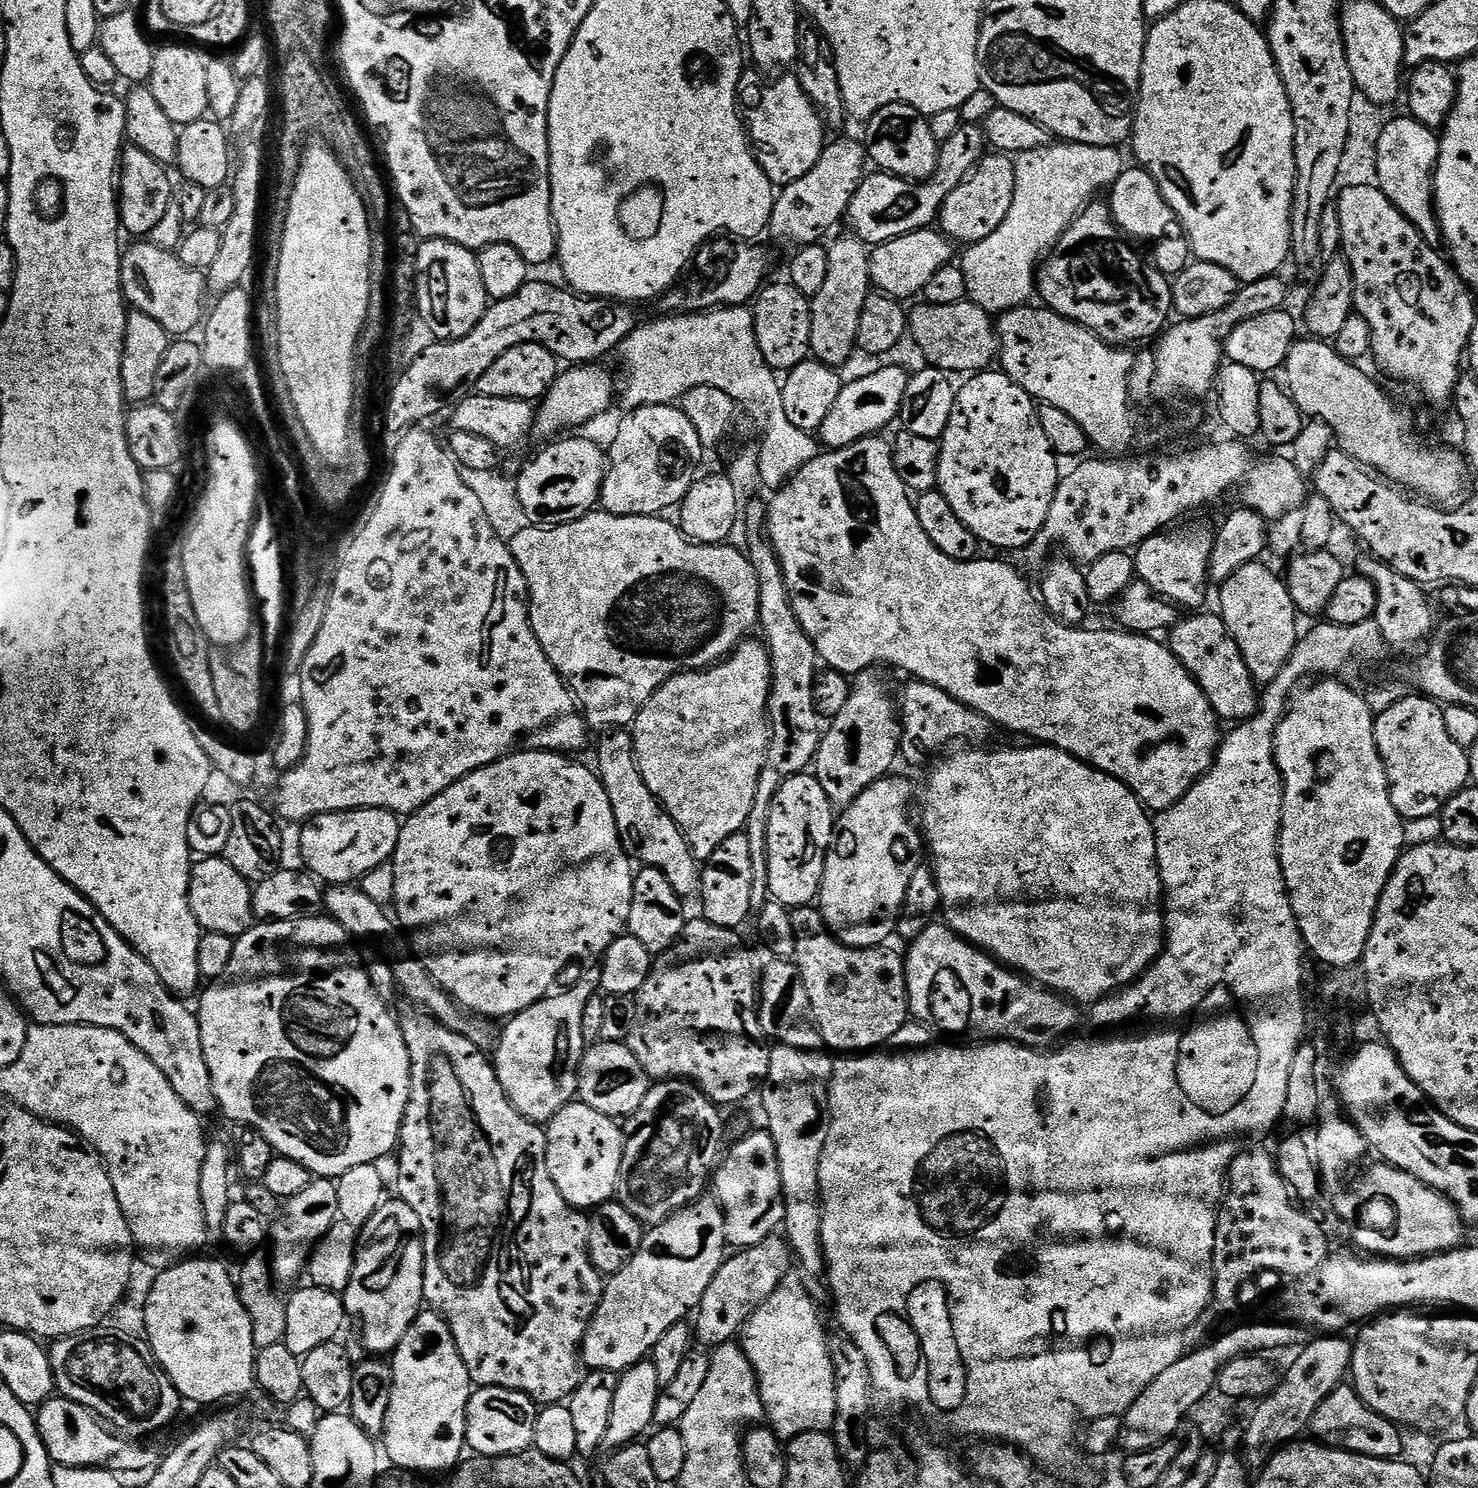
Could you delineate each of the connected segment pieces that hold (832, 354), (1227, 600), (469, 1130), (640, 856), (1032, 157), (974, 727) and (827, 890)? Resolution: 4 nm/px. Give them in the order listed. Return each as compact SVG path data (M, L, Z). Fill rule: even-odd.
M845 234L841 240L827 245L830 267L826 270L826 283L822 290L811 297L812 325L810 326L811 355L831 368L839 369L857 351L856 335L858 321L862 319L862 310L866 306L866 298L873 287L870 266L872 257L869 245L856 236Z
M1257 562L1230 574L1226 583L1219 585L1218 592L1219 616L1226 622L1238 650L1242 650L1242 658L1257 685L1267 686L1271 680L1278 678L1282 666L1286 666L1298 639L1298 613L1288 593L1287 583L1281 577L1279 580L1264 562Z
M420 1014L412 1015L416 1016L403 1017L400 1020L400 1029L404 1031L404 1041L412 1059L412 1081L404 1125L400 1127L400 1173L396 1176L396 1188L400 1191L397 1192L399 1199L406 1201L410 1210L418 1214L418 1222L422 1222L424 1304L447 1320L458 1346L458 1354L462 1362L466 1362L466 1370L473 1385L518 1390L540 1406L567 1401L582 1379L582 1345L586 1330L600 1305L606 1283L605 1277L593 1266L588 1253L589 1217L581 1209L571 1208L562 1198L562 1194L558 1194L558 1186L554 1186L554 1178L550 1178L550 1170L546 1166L548 1133L537 1121L527 1120L515 1108L499 1081L495 1063L489 1057L487 1060L484 1057L487 1055L481 1048L474 1046L474 1042L470 1042L462 1034L446 1030L431 1018Z
M613 729L601 735L598 742L597 773L603 782L620 840L628 854L645 867L656 867L665 873L671 886L681 898L692 897L699 891L701 867L680 827L650 793L641 772L637 769L633 738L627 729Z
M1053 142L1045 146L1045 148L1039 148L1038 150L1026 150L1019 153L1015 157L1014 163L1016 169L1014 170L1014 178L1016 179L1016 185L1014 186L1014 202L1010 206L1010 214L1006 214L1006 219L1003 220L1002 226L998 226L998 230L994 230L994 234L990 234L990 238L982 238L982 242L977 244L967 245L963 249L964 257L959 257L958 266L962 270L962 274L966 278L966 290L968 291L967 299L978 305L982 310L986 310L989 314L999 314L1002 312L1009 312L1011 308L1022 308L1029 303L1028 300L1038 288L1038 269L1042 261L1051 253L1052 249L1056 247L1059 240L1064 239L1065 232L1068 227L1076 221L1076 217L1084 211L1086 205L1089 202L1095 201L1096 196L1100 192L1100 188L1107 189L1120 175L1124 173L1126 167L1126 161L1124 156L1120 153L1119 147L1107 148L1106 146L1090 146L1089 144L1074 144L1071 142Z
M915 678L907 681L904 693L898 696L898 715L902 721L902 735L900 747L903 759L908 759L912 764L920 764L924 760L924 748L928 752L940 752L951 749L955 740L960 742L984 742L994 725L982 714L978 714L970 706L958 702L946 690L926 683L925 680Z
M889 774L862 790L856 801L849 808L843 809L834 820L832 844L828 847L818 907L832 935L852 948L873 948L893 939L896 922L904 911L906 886L910 886L914 870L922 864L919 856L920 851L926 848L924 837L914 820L912 825L911 818L907 816L908 803L912 800L912 784L896 775Z

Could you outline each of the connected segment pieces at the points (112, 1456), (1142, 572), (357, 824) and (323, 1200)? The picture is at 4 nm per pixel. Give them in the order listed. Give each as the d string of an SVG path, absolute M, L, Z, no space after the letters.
M54 1394L45 1400L34 1412L36 1429L48 1451L53 1465L61 1464L71 1468L107 1468L109 1472L144 1472L155 1469L162 1459L152 1442L137 1442L135 1439L117 1434L105 1424L96 1413L91 1412L65 1396Z
M1188 524L1185 528L1157 532L1135 549L1136 576L1158 596L1171 600L1184 610L1196 610L1204 600L1204 587L1209 587L1208 567L1216 541L1215 531L1204 524Z
M355 808L352 812L331 812L313 816L300 832L303 867L328 886L348 886L367 877L370 870L389 863L400 837L402 820L385 808Z
M313 1179L312 1184L306 1186L306 1190L302 1190L302 1194L294 1194L294 1198L290 1198L283 1205L278 1219L270 1228L271 1274L277 1285L292 1284L300 1275L305 1275L313 1259L314 1249L331 1230L340 1215L336 1187L331 1179Z

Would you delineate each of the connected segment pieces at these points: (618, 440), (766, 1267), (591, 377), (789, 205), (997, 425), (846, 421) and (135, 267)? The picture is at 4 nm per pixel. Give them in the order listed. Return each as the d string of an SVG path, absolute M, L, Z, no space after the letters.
M676 404L633 408L627 415L616 428L612 449L609 447L606 452L608 473L602 482L599 507L615 516L659 516L667 513L667 508L675 509L684 501L698 479L700 459L706 455L706 449L700 444L693 423Z
M780 1234L767 1236L758 1246L739 1249L732 1255L725 1259L718 1274L714 1274L710 1286L706 1286L706 1294L702 1294L702 1302L694 1313L694 1336L699 1343L701 1340L704 1344L719 1346L735 1341L746 1321L771 1296L777 1295L776 1287L783 1282L788 1267L791 1269L794 1264L788 1241Z
M593 362L565 367L557 375L548 393L539 401L534 421L535 435L548 436L544 438L559 437L563 428L579 429L576 428L579 424L588 424L595 416L602 415L611 406L612 400L614 404L618 388L614 383L614 376L612 380L611 374L603 368L604 366L603 363Z
M836 140L825 143L824 153L818 158L810 174L802 174L798 182L783 185L782 194L777 195L776 205L772 207L772 217L767 231L784 244L814 244L823 241L824 235L845 219L850 202L864 181L869 167L868 149L856 140Z
M992 371L969 375L965 379L968 381L959 385L950 422L939 441L938 491L944 495L946 502L950 502L950 506L954 506L954 514L966 522L981 545L1024 550L1042 530L1050 514L1062 468L1056 465L1056 452L1050 446L1050 438L1046 438L1042 431L1037 401L1005 372Z
M880 368L849 384L847 381L838 394L838 402L834 402L830 414L826 414L826 422L818 429L819 443L828 450L845 448L867 436L883 433L887 424L895 425L909 379L910 372L904 368Z
M140 240L134 243L129 251L125 251L120 265L123 278L125 301L135 310L154 318L168 332L170 336L180 338L192 334L192 330L201 325L206 307L204 308L204 292L207 291L207 277L198 268L190 267L182 262L179 253L166 248L151 240Z

